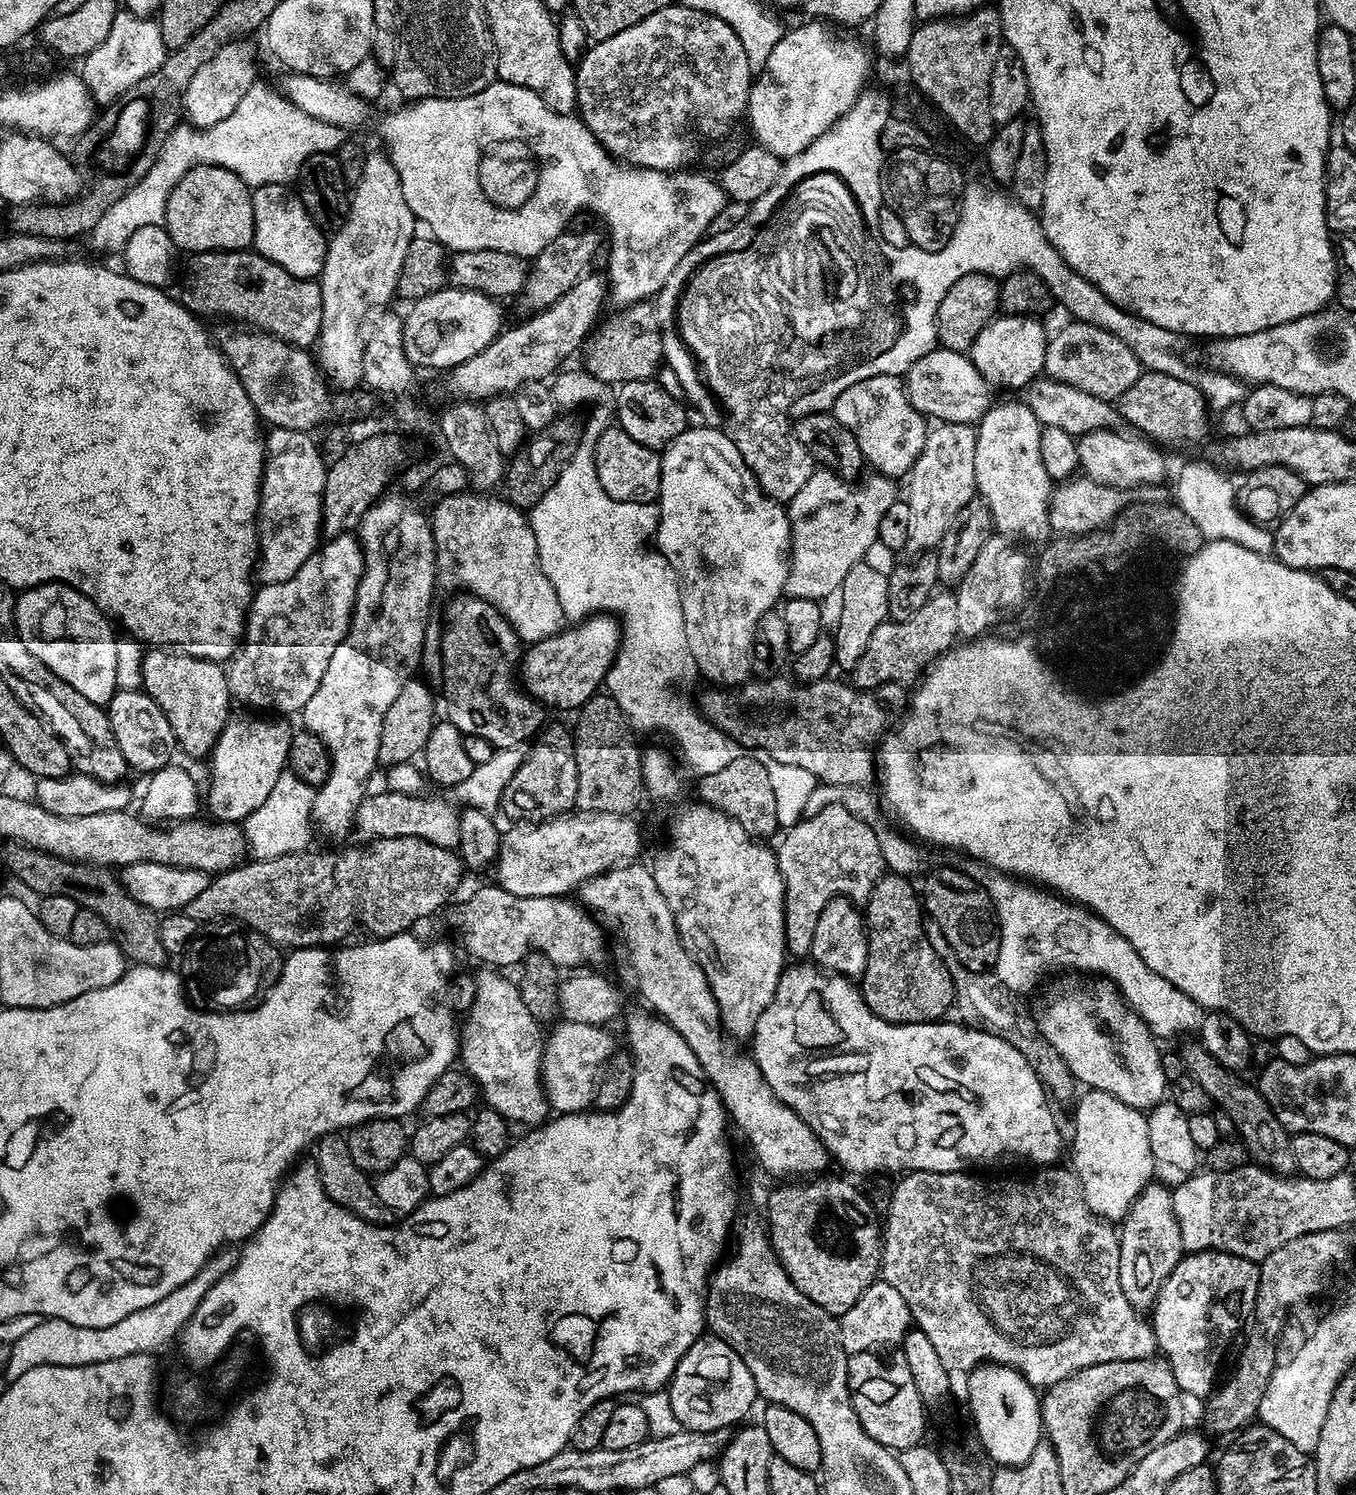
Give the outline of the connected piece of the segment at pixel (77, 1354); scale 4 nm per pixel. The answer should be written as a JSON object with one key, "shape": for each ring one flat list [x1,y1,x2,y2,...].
{"shape":[[225,1246,219,1252,214,1252,204,1263,202,1270,186,1282,186,1286,178,1286,162,1302,154,1302,154,1306,146,1306,142,1310,134,1310,134,1314,126,1314,122,1322,114,1322,114,1326,102,1326,101,1328,87,1328,86,1326,74,1326,65,1320,45,1318,40,1326,28,1331,17,1341,10,1344,8,1349,8,1365,2,1369,5,1381,11,1382,22,1378,26,1370,34,1366,86,1366,94,1362,110,1362,114,1358,126,1358,130,1354,156,1354,163,1344,168,1344,177,1339,184,1324,190,1322,190,1314,198,1310,198,1302,206,1298,210,1286,218,1282,234,1266,240,1257,240,1248]]}

